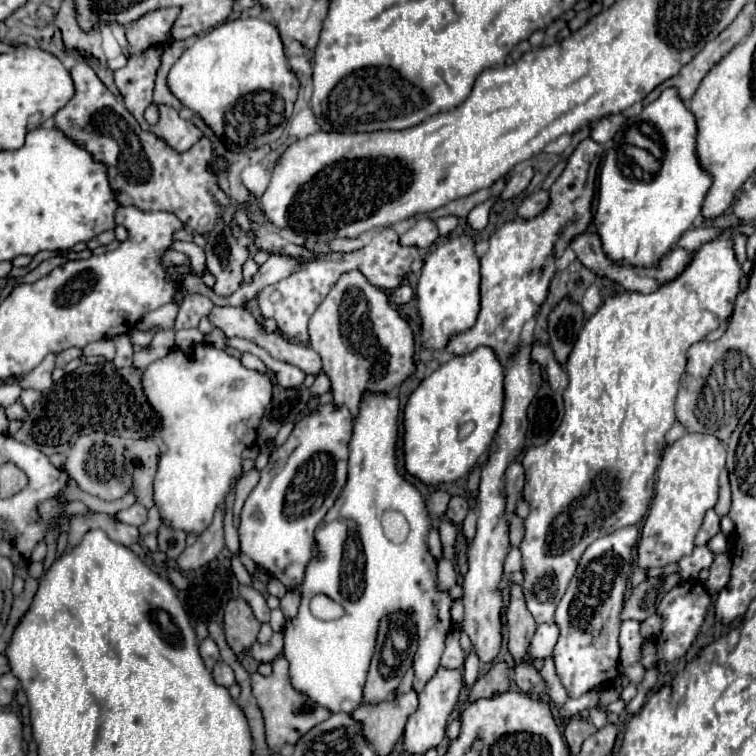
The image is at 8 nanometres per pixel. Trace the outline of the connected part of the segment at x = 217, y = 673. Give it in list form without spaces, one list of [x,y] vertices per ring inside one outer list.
[[[222,660],[212,668],[212,676],[214,676],[214,682],[224,686],[224,688],[230,688],[236,680],[234,680],[234,672],[228,664],[224,664]]]

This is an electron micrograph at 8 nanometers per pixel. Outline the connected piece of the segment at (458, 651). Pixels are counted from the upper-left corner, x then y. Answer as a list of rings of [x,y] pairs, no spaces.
[[[458,630],[450,632],[450,636],[446,638],[446,650],[444,650],[444,654],[442,654],[442,666],[444,666],[444,668],[460,668],[460,666],[464,666],[466,654],[464,654],[464,650],[460,648],[458,638],[460,638],[460,632],[458,632]]]

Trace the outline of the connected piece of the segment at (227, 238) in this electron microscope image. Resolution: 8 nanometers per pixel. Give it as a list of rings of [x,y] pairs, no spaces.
[[[218,220],[216,228],[206,238],[204,252],[206,266],[216,278],[216,284],[212,286],[214,294],[224,298],[234,294],[238,284],[242,284],[242,264],[248,258],[248,250],[238,246],[232,226],[224,226],[224,220]]]

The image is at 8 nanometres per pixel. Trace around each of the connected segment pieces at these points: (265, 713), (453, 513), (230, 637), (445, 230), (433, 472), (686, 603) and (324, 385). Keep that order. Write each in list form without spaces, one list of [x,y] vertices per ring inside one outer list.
[[[284,656],[276,658],[272,662],[272,666],[274,666],[272,676],[262,676],[262,674],[254,672],[250,676],[250,680],[252,680],[252,694],[258,702],[258,708],[264,718],[266,744],[272,754],[278,754],[278,750],[284,744],[288,744],[288,742],[296,744],[296,740],[300,736],[304,736],[310,728],[314,728],[314,724],[320,724],[322,720],[326,720],[330,716],[330,712],[326,708],[322,708],[320,704],[306,700],[306,696],[302,696],[300,692],[294,692],[294,688],[290,686],[290,680],[288,680],[288,660]]]
[[[454,496],[448,504],[448,510],[446,510],[446,516],[454,522],[454,524],[460,524],[468,514],[468,502],[462,498],[462,496]]]
[[[230,600],[224,608],[224,634],[228,646],[234,650],[234,654],[242,654],[242,650],[248,650],[258,636],[260,622],[254,618],[250,606],[242,600]]]
[[[444,216],[444,218],[436,218],[434,222],[436,222],[436,226],[438,226],[438,232],[440,232],[442,236],[446,236],[446,234],[450,234],[450,232],[456,228],[458,218],[456,218],[456,216]]]
[[[476,348],[466,356],[454,356],[440,368],[436,368],[420,386],[410,394],[404,408],[404,468],[408,474],[418,478],[422,484],[446,484],[466,476],[478,458],[488,452],[494,434],[502,418],[504,400],[504,368],[490,352],[490,348]]]
[[[686,580],[686,582],[680,582],[676,588],[672,588],[660,602],[658,606],[658,614],[664,616],[664,624],[662,624],[662,632],[660,636],[656,638],[656,648],[658,648],[658,660],[660,662],[670,662],[670,660],[676,660],[680,656],[686,654],[686,650],[692,646],[694,638],[698,636],[700,632],[700,626],[704,622],[704,616],[706,616],[706,610],[710,606],[712,598],[710,594],[706,592],[704,584],[700,580]]]
[[[320,374],[308,392],[310,396],[320,396],[320,394],[326,394],[328,390],[330,390],[330,380],[326,378],[326,374]]]

